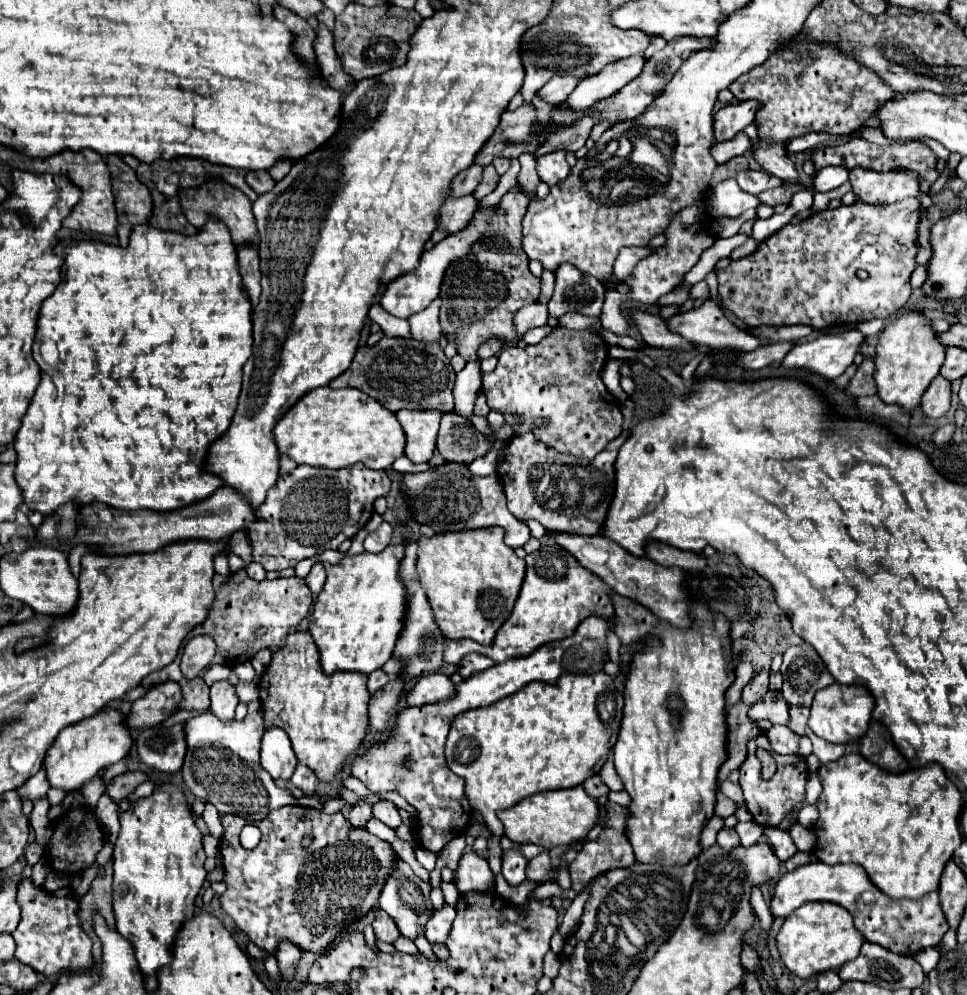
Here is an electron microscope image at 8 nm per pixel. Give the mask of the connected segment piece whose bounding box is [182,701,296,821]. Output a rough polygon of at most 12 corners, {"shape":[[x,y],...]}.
{"shape":[[260,701],[244,721],[186,721],[186,787],[262,821],[296,797],[260,767]]}

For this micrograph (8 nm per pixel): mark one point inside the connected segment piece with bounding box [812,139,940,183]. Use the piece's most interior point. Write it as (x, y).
(916, 156)

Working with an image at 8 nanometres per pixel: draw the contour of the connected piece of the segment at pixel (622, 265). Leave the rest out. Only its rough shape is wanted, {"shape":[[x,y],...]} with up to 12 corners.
{"shape":[[622,247],[614,275],[626,279],[654,249],[648,247]]}

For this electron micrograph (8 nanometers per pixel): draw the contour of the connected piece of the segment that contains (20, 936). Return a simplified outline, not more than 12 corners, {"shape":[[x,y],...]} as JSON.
{"shape":[[20,883],[14,957],[44,977],[92,965],[78,901]]}

